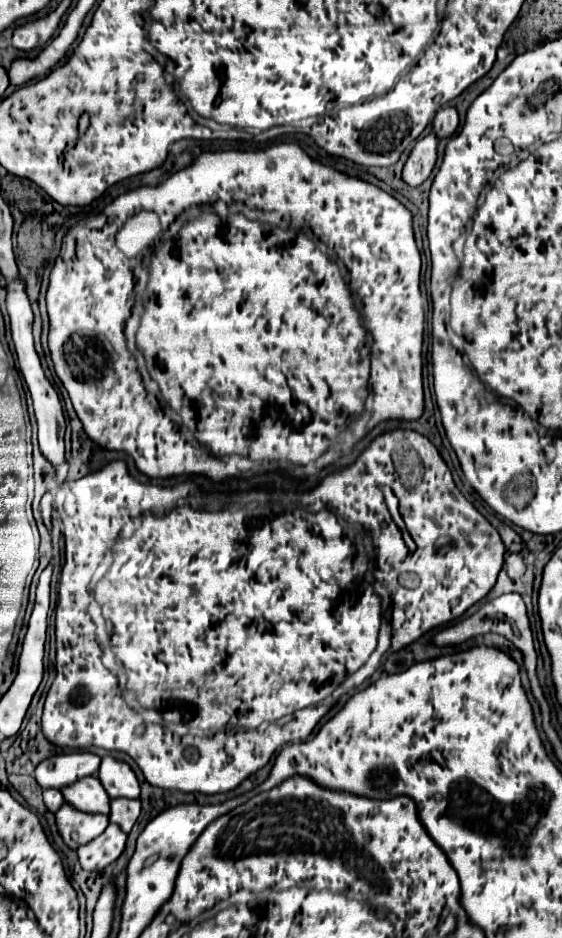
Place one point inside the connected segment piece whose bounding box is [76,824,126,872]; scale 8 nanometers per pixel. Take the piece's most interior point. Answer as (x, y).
(96, 855)

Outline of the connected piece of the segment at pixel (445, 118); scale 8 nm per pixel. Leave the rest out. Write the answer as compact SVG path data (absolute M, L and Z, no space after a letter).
M444 108L444 110L440 110L440 112L434 116L432 132L434 132L440 140L450 138L456 128L458 128L458 112L456 112L456 108Z

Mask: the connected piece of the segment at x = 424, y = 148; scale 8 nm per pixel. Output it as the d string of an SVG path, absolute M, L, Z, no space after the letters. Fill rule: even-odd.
M434 134L424 136L412 148L404 168L402 168L402 182L408 186L420 186L432 172L436 164L436 144L438 138Z

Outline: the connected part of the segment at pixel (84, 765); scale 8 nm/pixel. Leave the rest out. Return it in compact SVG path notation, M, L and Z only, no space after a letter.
M92 752L56 754L36 766L34 778L42 788L64 788L84 776L94 776L98 772L98 766L100 756Z

